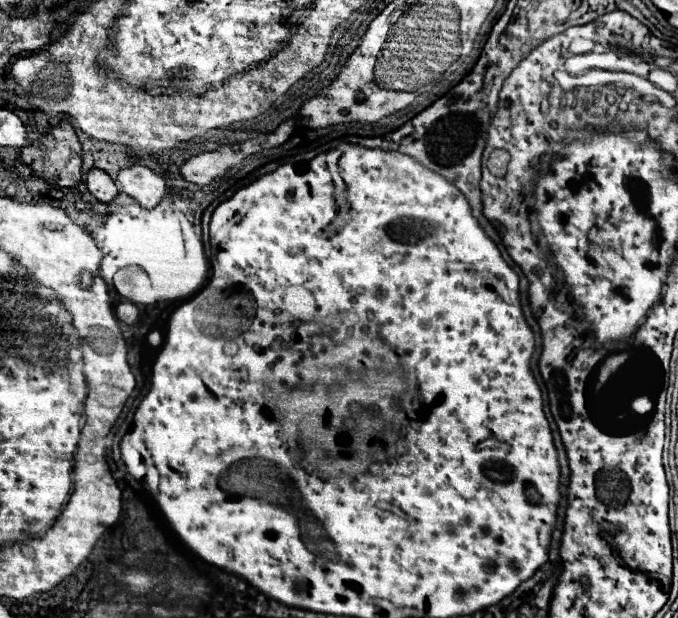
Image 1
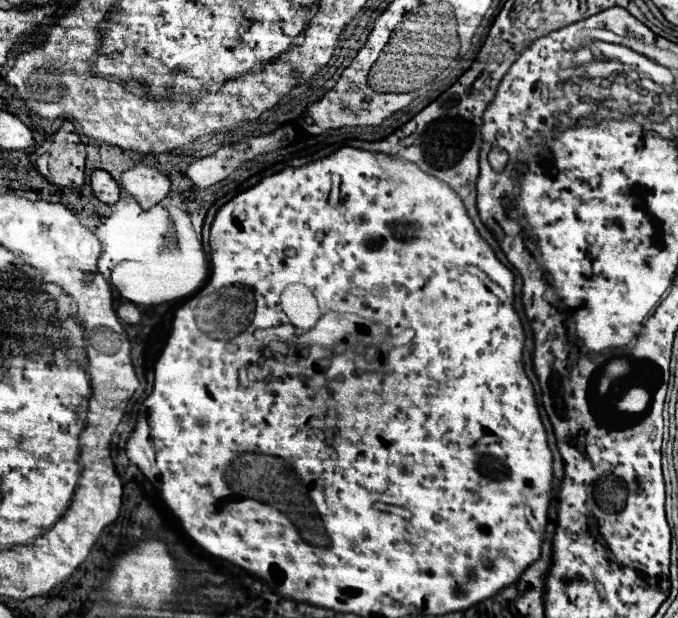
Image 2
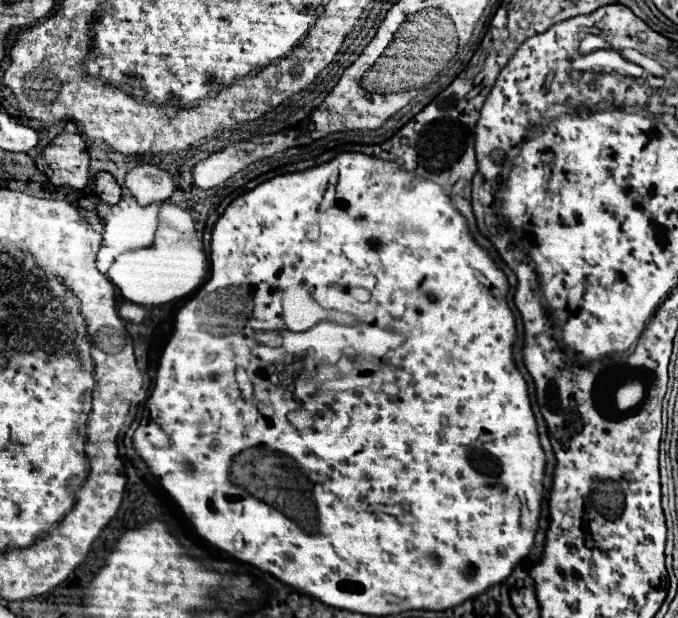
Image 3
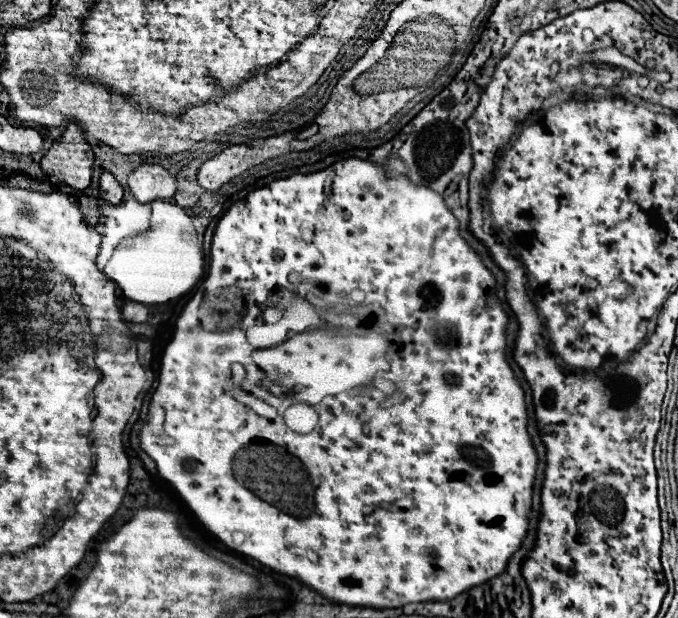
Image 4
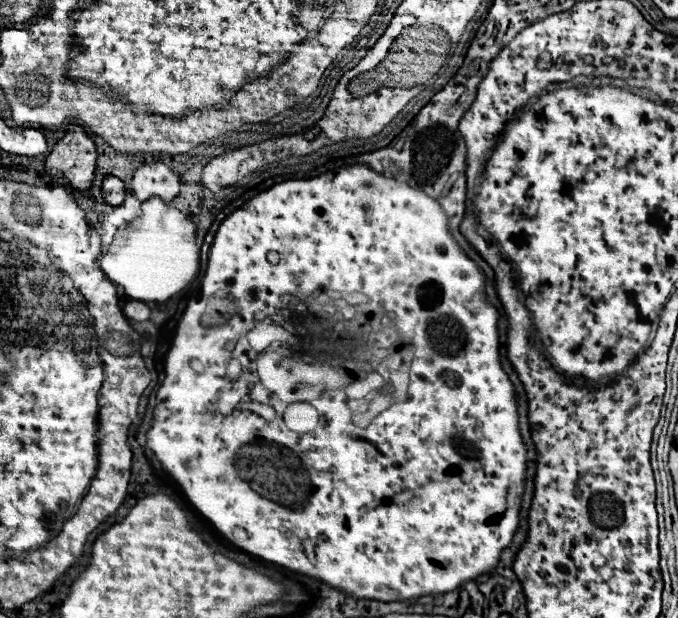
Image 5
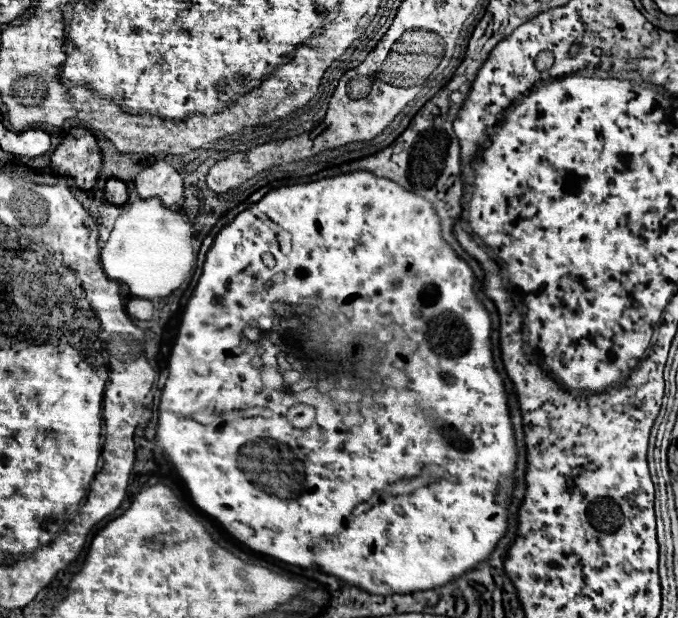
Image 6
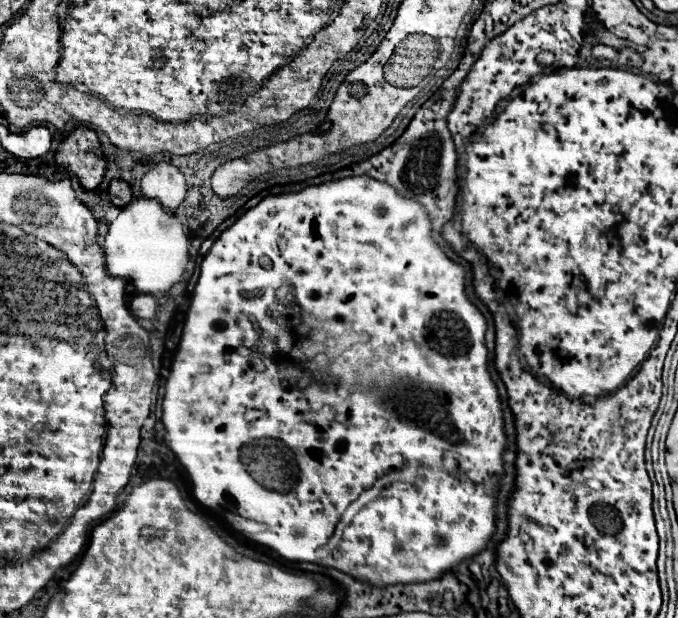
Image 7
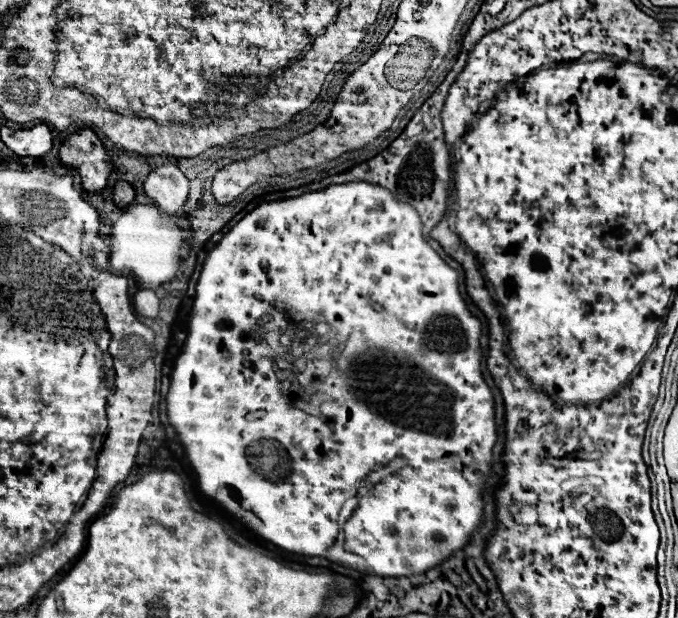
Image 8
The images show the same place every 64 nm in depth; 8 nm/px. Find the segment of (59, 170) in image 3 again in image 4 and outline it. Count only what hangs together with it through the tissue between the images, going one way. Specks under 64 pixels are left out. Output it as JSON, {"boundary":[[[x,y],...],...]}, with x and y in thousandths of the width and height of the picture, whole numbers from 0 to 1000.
{"boundary":[[[103,201],[59,265],[77,294],[97,294],[112,307],[124,307],[136,288],[139,246],[127,230],[121,207]]]}

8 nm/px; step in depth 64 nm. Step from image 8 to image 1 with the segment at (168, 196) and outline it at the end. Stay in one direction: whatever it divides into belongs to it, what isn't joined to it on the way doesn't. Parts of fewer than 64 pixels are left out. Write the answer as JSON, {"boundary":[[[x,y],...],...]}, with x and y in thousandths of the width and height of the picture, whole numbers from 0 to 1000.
{"boundary":[[[192,269],[180,275],[174,282],[174,301],[215,340],[227,337],[245,314],[242,288],[215,269]]]}

